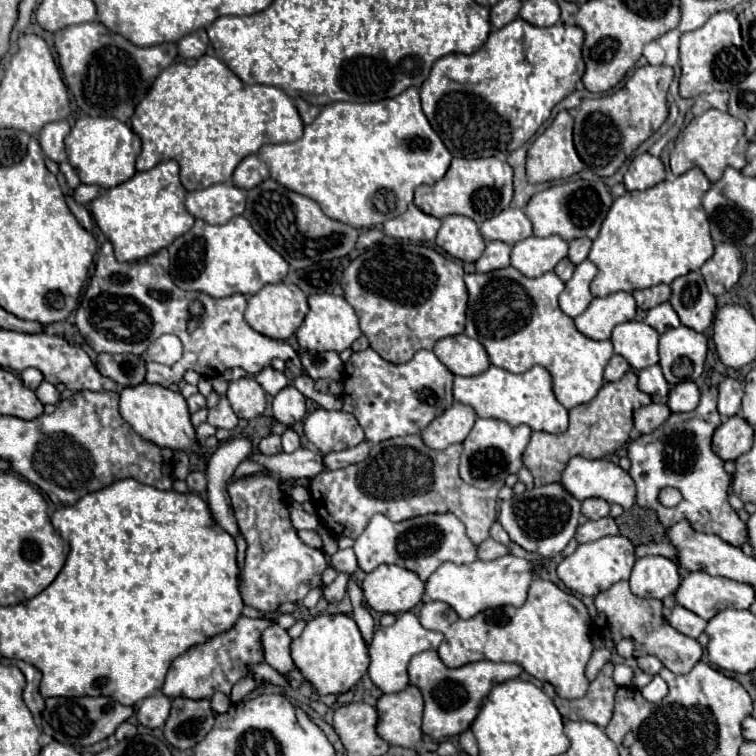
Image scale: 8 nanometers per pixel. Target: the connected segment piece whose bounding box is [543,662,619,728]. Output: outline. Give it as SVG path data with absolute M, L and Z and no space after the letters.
M609 662L599 672L599 676L589 684L587 694L577 700L561 698L549 682L543 684L543 692L553 700L553 704L559 708L559 712L565 720L585 720L585 722L593 722L593 724L605 728L611 720L613 698L619 688L613 682L611 674L613 674L613 666Z

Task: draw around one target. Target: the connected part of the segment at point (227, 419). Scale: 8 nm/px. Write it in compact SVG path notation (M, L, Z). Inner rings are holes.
M221 396L221 400L219 400L219 404L215 408L209 408L207 422L211 426L215 426L215 428L227 428L227 430L233 430L237 426L237 416L231 410L225 396Z

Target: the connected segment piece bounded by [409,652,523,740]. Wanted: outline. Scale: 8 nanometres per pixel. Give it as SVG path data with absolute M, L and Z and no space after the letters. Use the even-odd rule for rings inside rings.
M421 652L413 656L413 660L409 662L409 680L423 692L425 698L423 734L427 734L433 740L441 740L465 732L479 714L495 682L505 682L521 674L523 668L517 664L497 664L491 660L479 660L461 668L447 668L437 656L437 652Z

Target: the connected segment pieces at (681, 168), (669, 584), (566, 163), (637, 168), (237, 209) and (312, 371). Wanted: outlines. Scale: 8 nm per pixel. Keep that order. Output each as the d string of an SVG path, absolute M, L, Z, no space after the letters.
M711 108L705 114L693 118L689 126L677 136L675 148L671 152L671 170L675 176L679 176L691 170L693 166L699 166L711 182L717 182L723 176L725 168L733 166L735 170L741 170L745 166L747 146L749 142L745 138L745 124L729 112Z
M665 556L637 558L629 584L635 596L661 600L679 588L677 564Z
M567 110L559 112L557 118L553 120L553 124L541 134L537 136L537 140L531 144L531 148L527 150L527 180L531 184L537 182L551 182L551 180L565 180L577 172L583 170L583 162L577 156L577 150L573 146L573 118Z
M645 152L645 154L635 156L631 160L623 182L625 182L627 190L647 190L647 188L651 188L663 180L665 180L663 162Z
M215 184L203 190L193 190L185 200L187 210L207 224L227 224L233 216L245 210L245 190L233 184Z
M303 352L303 366L305 372L317 380L341 380L343 376L343 362L337 352Z

